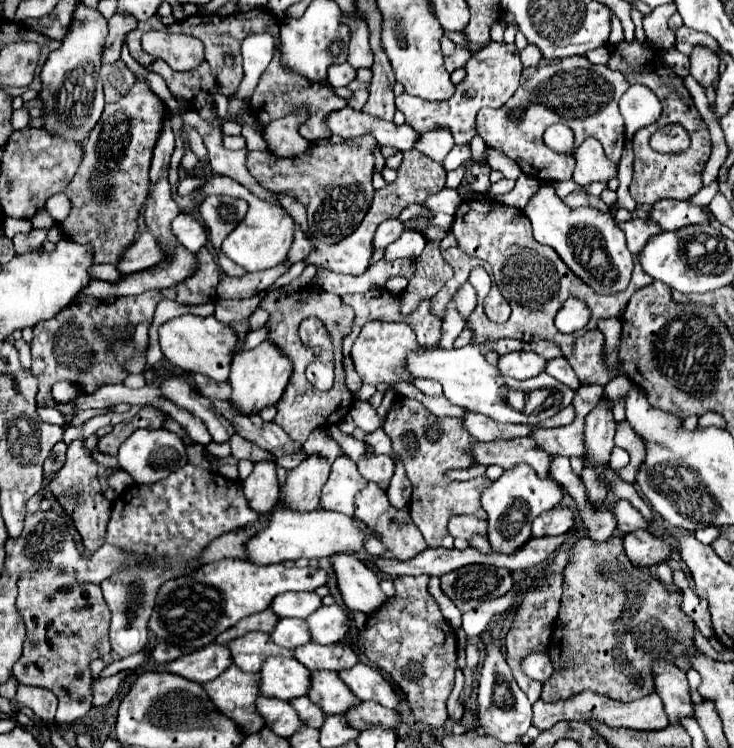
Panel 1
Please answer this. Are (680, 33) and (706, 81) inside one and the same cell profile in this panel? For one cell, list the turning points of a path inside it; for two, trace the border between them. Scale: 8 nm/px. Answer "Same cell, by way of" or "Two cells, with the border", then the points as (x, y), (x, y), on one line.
Two cells, with the border (690, 57), (690, 55), (693, 53), (694, 47), (699, 46), (712, 49), (714, 53), (718, 54)

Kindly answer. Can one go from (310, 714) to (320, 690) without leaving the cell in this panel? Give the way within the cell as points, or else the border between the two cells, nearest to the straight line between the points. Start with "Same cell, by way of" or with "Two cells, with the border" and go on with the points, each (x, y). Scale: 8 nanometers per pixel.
Two cells, with the border (307, 696), (315, 704), (317, 704), (317, 706), (320, 706), (325, 711), (325, 714), (328, 715)

